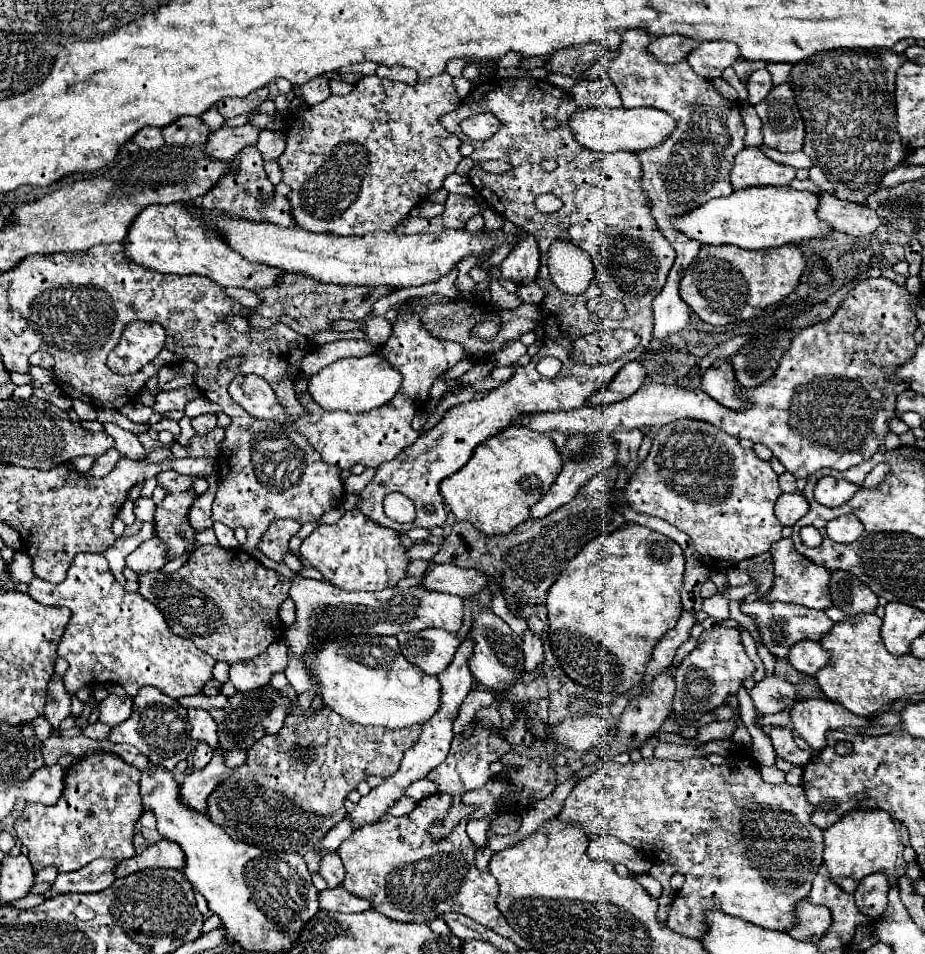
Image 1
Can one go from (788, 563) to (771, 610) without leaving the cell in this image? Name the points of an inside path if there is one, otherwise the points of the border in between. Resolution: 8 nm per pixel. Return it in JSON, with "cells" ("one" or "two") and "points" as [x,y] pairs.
{"cells":"two","points":[[762,598],[767,601],[771,600],[780,602],[800,603],[801,605],[803,605],[803,607],[813,608],[816,610],[824,610]]}

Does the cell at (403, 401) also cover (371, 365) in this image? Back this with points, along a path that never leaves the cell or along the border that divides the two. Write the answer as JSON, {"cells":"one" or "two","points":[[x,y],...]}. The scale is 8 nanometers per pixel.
{"cells":"two","points":[[338,410],[346,413],[371,412],[373,409],[378,409],[390,403],[399,392],[402,385],[401,373],[377,352]]}

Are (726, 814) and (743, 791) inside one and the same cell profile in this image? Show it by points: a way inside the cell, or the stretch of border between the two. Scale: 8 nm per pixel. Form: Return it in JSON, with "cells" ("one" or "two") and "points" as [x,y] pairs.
{"cells":"one","points":[[725,791]]}

